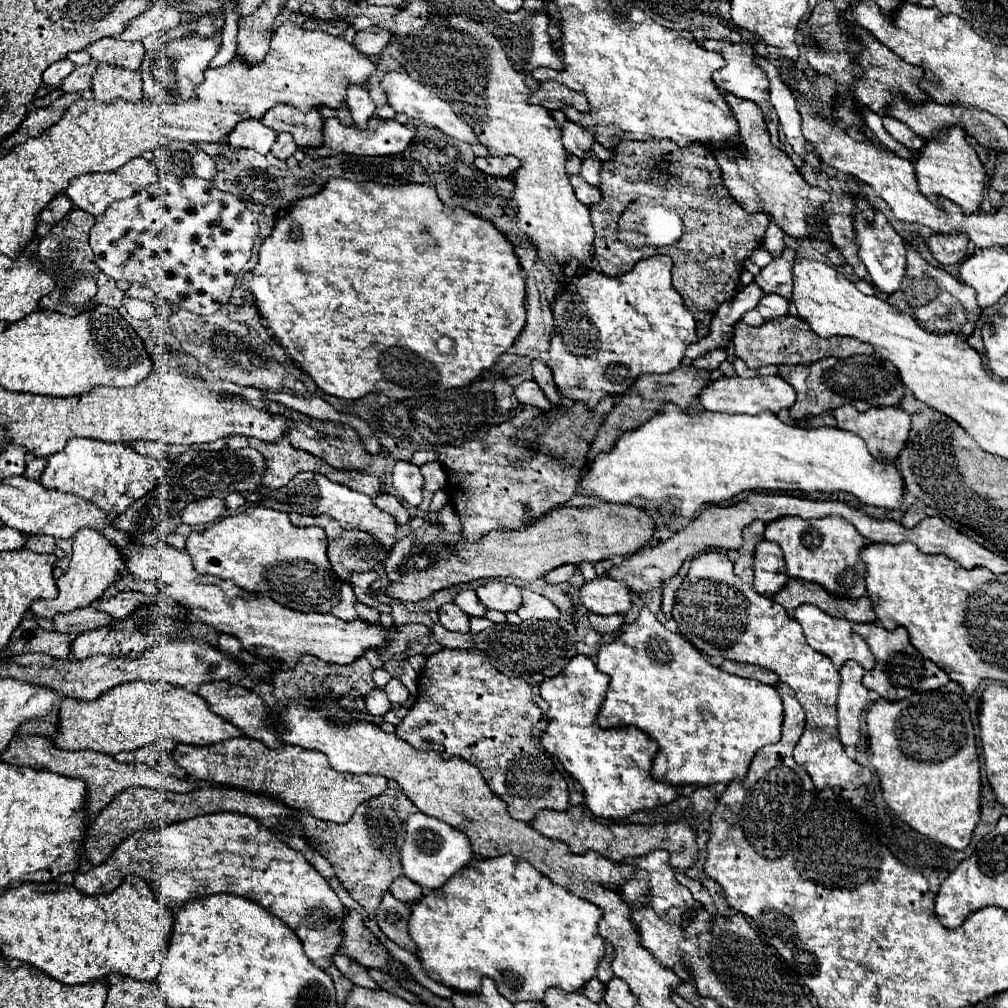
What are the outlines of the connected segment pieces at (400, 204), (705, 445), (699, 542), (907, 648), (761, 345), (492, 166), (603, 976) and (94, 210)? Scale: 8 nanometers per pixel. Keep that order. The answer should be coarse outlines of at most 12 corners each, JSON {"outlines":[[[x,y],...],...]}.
{"outlines":[[[331,178],[245,278],[331,396],[463,388],[525,278],[431,186]],[[769,410],[625,432],[579,476],[609,504],[843,490],[893,510],[903,478],[857,434]],[[785,494],[709,506],[687,528],[607,576],[633,592],[661,588],[687,558],[739,550],[753,520],[799,514]],[[853,624],[877,664],[863,678],[885,700],[937,690],[949,676],[905,628]],[[801,318],[735,324],[747,368],[873,354],[855,338],[813,334]],[[515,156],[477,158],[475,166],[493,178],[511,178],[521,166]],[[611,948],[599,964],[597,978],[607,984],[613,978]],[[133,158],[117,172],[81,174],[65,194],[101,216],[111,202],[157,182],[157,168]]]}

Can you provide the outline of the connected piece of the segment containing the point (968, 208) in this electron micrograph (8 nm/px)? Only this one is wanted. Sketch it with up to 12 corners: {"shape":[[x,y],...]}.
{"shape":[[959,126],[915,158],[921,194],[981,208],[985,168]]}

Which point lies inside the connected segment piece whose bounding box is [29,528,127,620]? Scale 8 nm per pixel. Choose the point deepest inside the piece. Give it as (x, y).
(94, 566)

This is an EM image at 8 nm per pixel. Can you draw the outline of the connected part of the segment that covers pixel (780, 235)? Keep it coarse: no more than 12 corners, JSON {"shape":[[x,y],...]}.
{"shape":[[769,224],[763,248],[779,258],[787,246],[787,236],[777,224]]}

